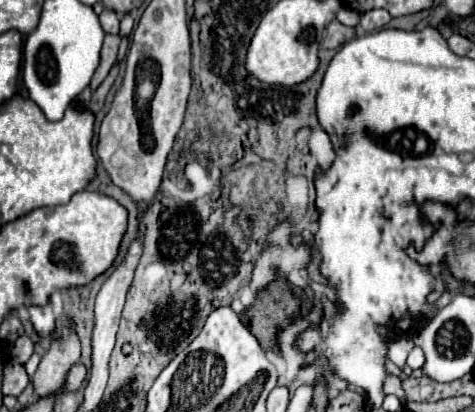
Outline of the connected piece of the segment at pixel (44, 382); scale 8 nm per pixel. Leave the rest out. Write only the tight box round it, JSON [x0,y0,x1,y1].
[33,326,79,396]

